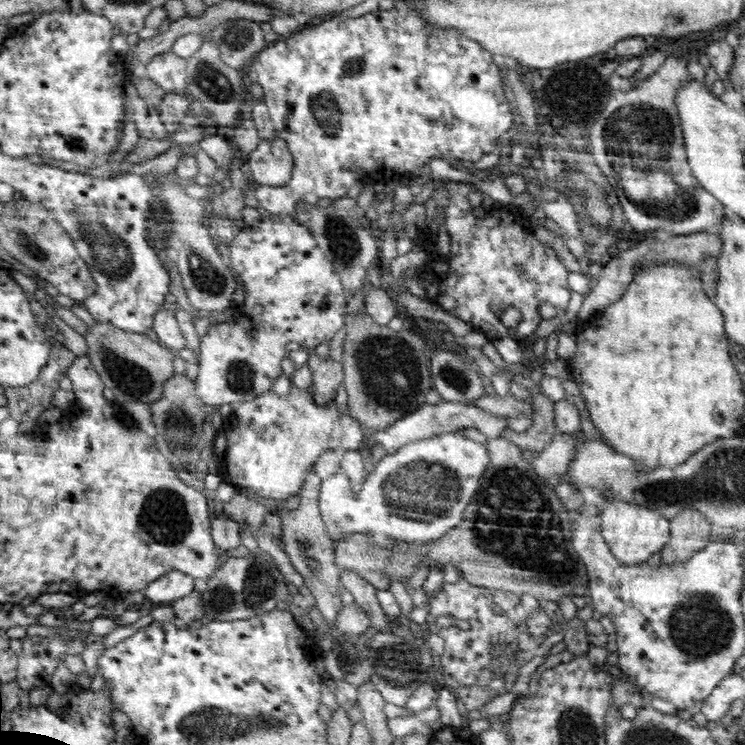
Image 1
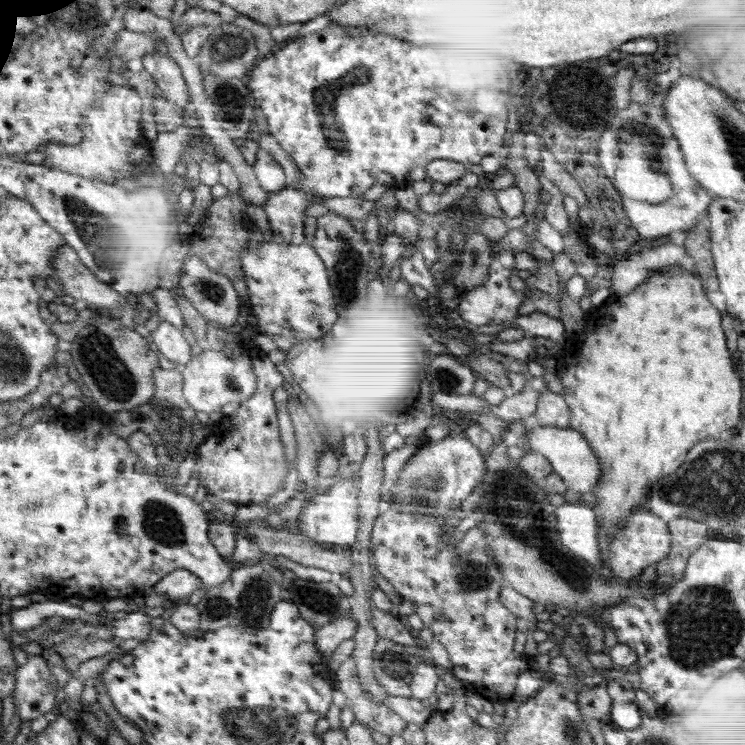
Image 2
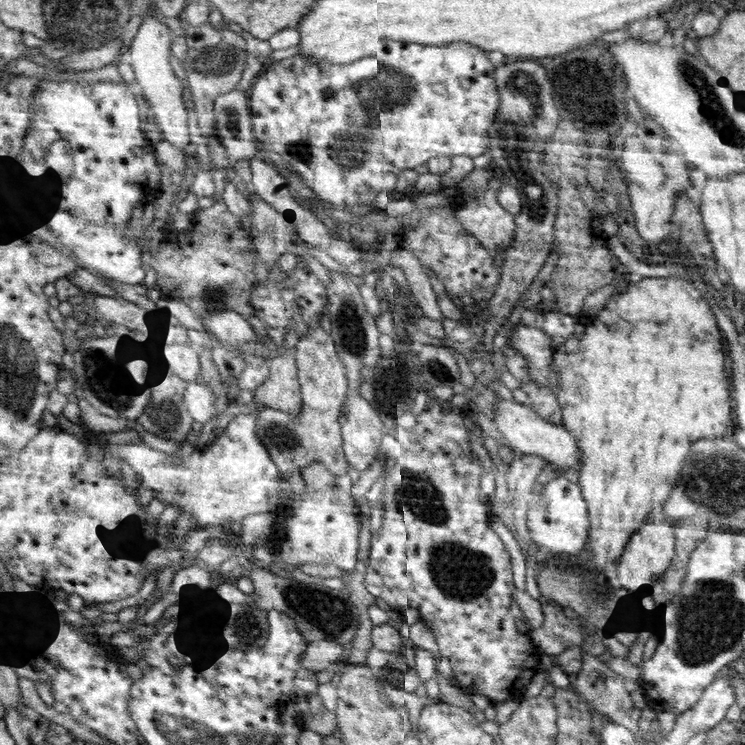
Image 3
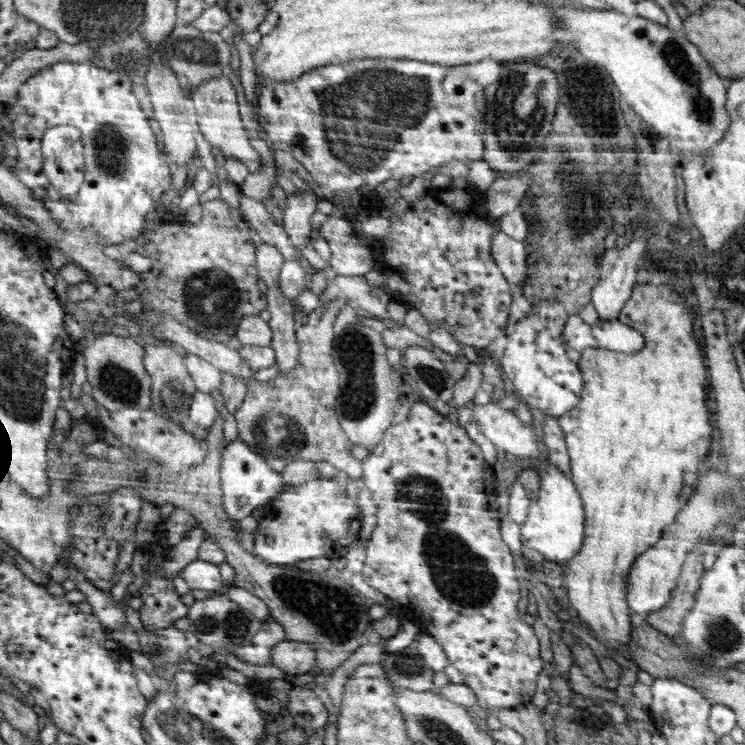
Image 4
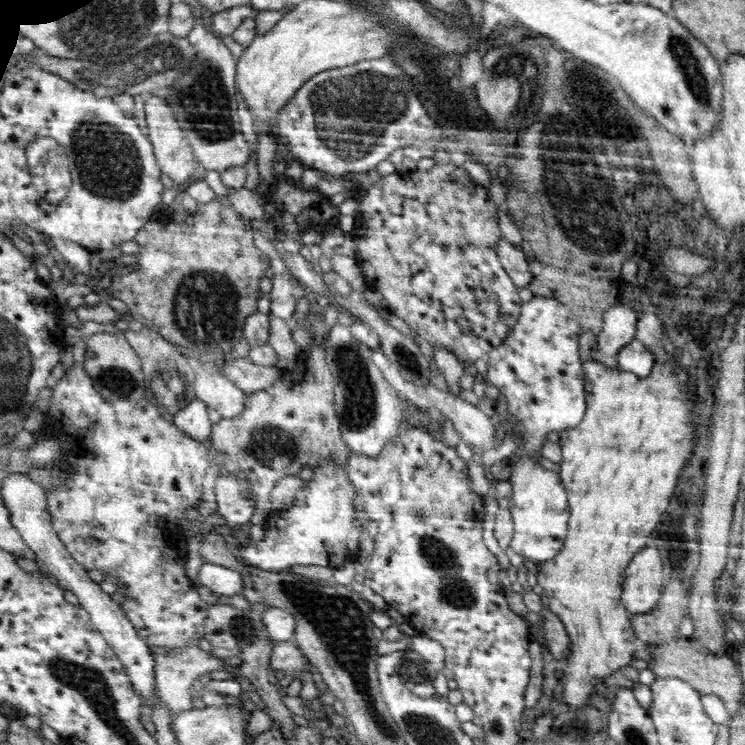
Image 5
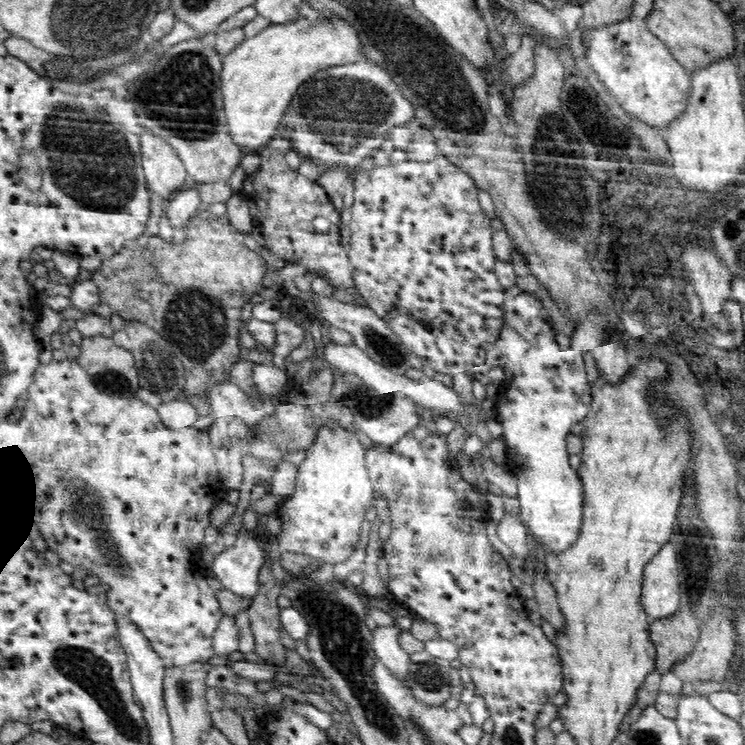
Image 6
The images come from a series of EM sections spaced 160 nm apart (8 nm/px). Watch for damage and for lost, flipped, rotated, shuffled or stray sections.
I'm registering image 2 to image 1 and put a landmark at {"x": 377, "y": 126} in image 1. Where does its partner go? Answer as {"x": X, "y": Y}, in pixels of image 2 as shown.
{"x": 380, "y": 128}

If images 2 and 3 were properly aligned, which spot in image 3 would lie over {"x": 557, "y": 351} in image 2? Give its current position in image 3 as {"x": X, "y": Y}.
{"x": 557, "y": 343}

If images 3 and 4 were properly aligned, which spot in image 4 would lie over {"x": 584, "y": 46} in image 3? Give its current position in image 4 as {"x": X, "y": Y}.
{"x": 584, "y": 48}

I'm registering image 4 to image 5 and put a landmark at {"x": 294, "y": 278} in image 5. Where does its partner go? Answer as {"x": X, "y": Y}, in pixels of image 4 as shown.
{"x": 298, "y": 284}

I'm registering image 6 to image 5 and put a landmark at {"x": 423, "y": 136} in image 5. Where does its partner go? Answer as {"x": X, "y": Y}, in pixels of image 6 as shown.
{"x": 424, "y": 139}

